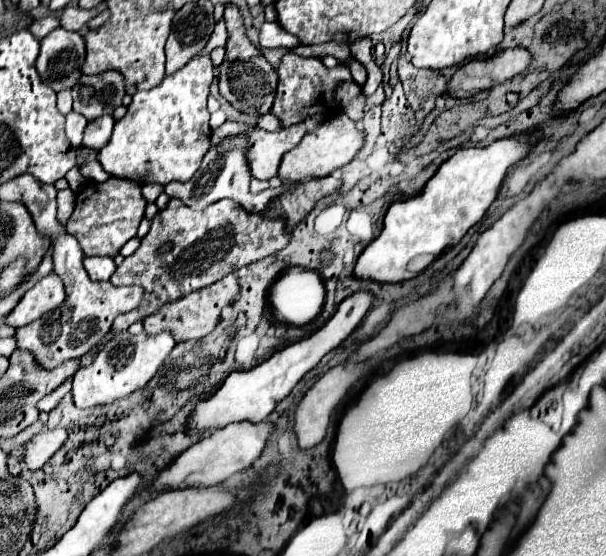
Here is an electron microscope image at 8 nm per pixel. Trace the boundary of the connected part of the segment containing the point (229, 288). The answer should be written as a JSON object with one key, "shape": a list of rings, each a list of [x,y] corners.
{"shape":[[[228,274],[228,276],[224,276],[222,280],[218,280],[218,282],[210,284],[210,286],[204,286],[200,290],[190,292],[188,296],[182,296],[182,298],[178,298],[174,302],[164,304],[158,312],[154,312],[154,314],[144,318],[144,330],[148,334],[156,334],[156,332],[160,332],[164,328],[170,328],[176,342],[200,340],[200,338],[204,338],[206,334],[210,334],[216,328],[216,322],[220,318],[222,308],[226,304],[232,304],[232,300],[238,294],[238,290],[240,290],[238,278],[234,274]]]}

